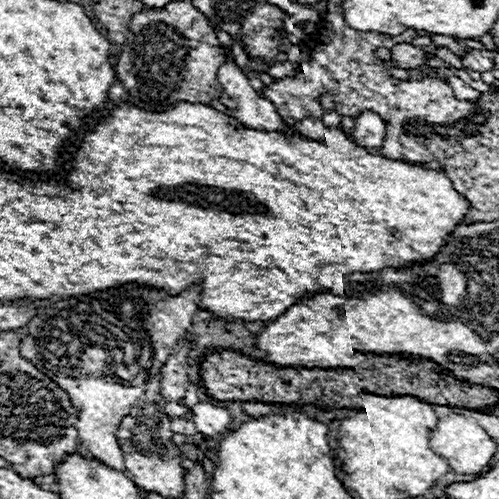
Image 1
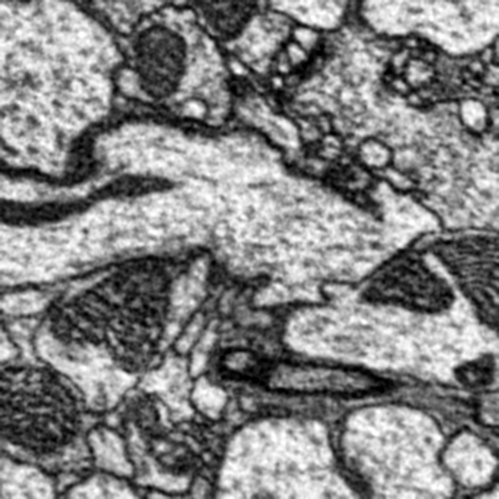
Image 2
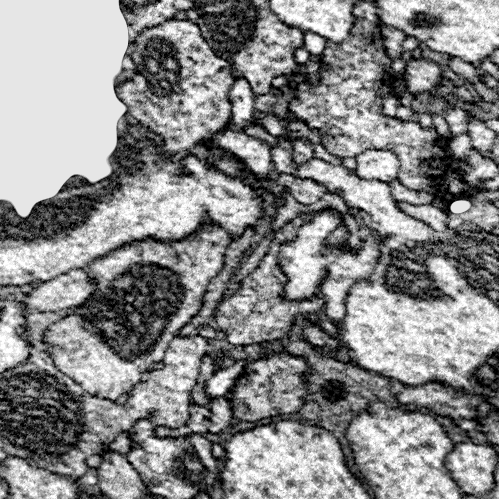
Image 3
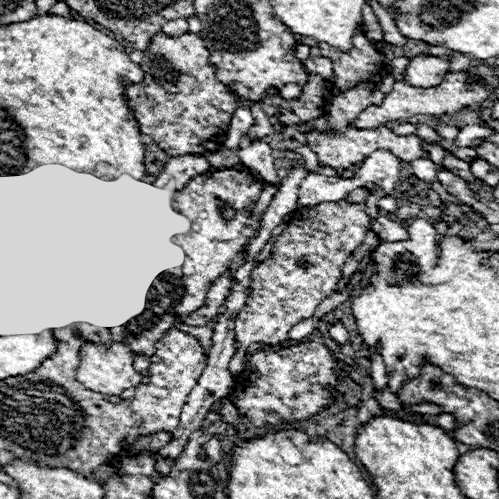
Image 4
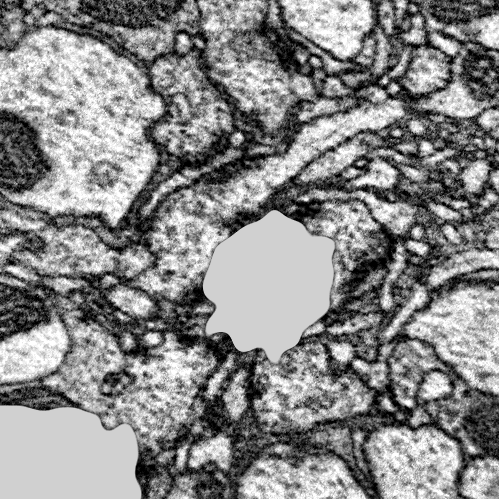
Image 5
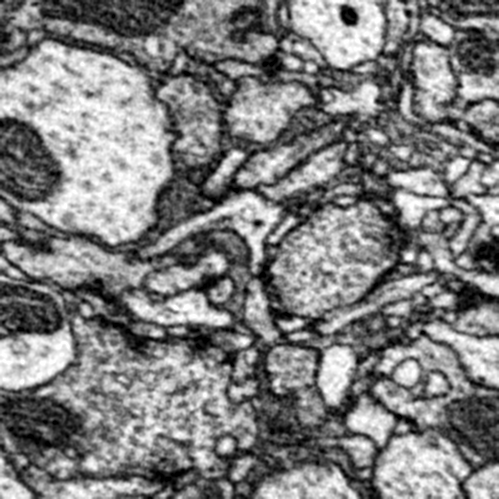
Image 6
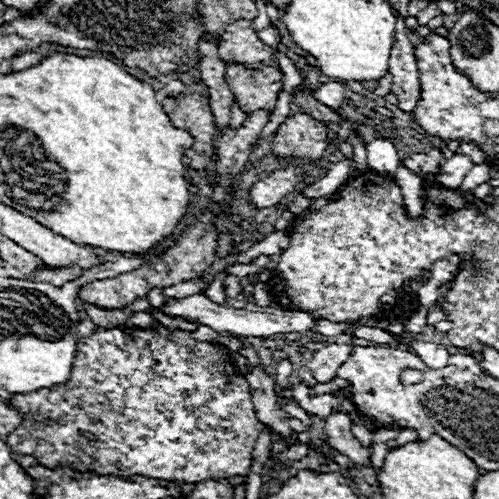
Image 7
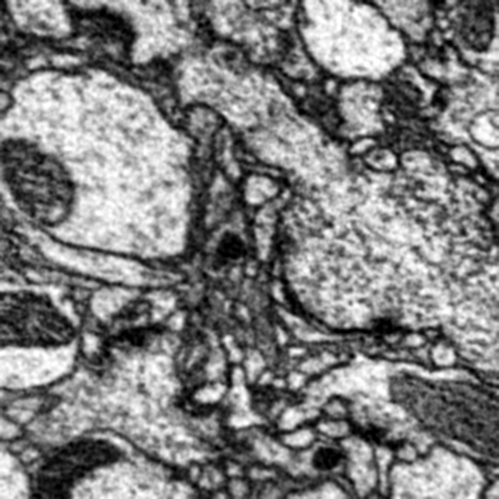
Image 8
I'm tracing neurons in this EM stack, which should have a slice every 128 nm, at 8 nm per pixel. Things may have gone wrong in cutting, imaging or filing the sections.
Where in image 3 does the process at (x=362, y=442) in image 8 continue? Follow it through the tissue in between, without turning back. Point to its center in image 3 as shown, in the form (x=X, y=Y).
(x=316, y=270)

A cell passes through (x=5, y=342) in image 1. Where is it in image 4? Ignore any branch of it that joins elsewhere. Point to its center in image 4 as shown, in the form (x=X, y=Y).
(x=76, y=429)

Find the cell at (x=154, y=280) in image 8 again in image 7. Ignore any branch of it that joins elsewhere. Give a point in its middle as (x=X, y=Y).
(x=53, y=249)

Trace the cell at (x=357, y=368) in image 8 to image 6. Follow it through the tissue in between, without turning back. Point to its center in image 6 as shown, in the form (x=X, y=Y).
(x=488, y=425)

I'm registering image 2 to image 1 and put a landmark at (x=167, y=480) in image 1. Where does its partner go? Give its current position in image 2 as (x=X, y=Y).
(x=165, y=470)

